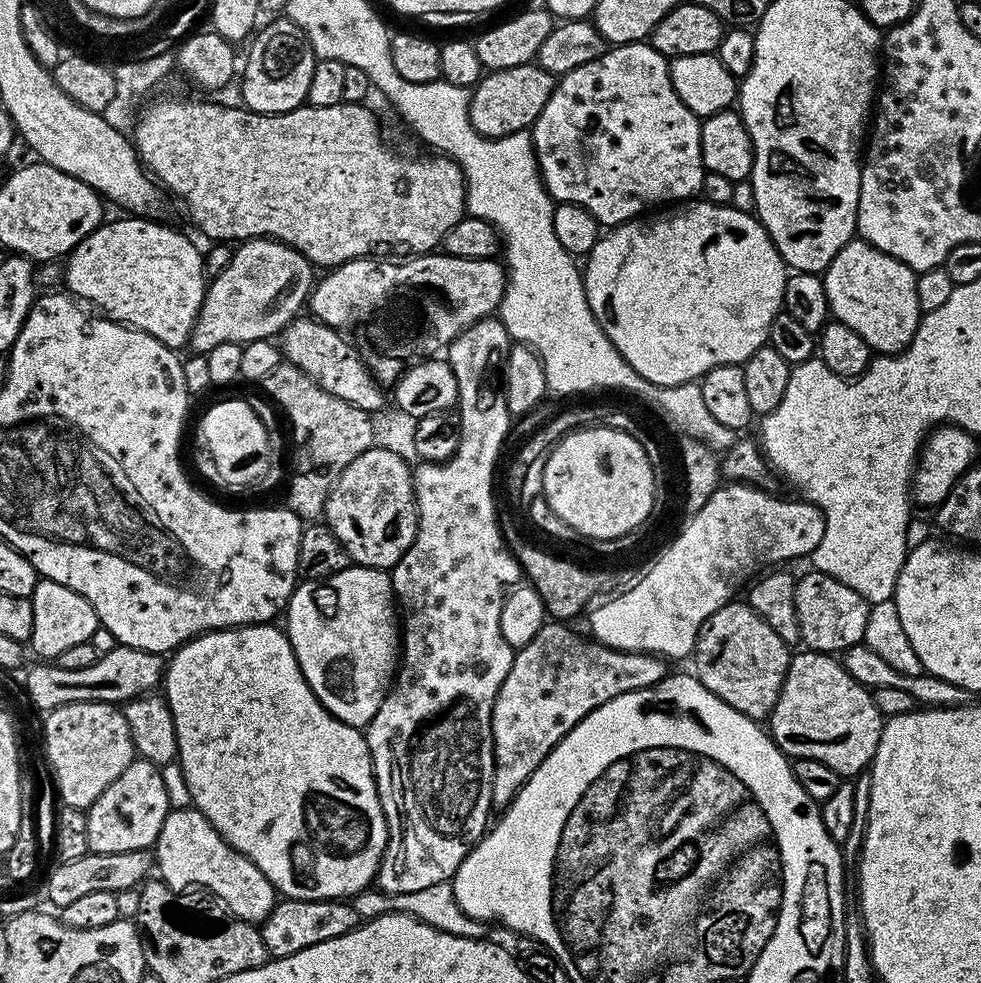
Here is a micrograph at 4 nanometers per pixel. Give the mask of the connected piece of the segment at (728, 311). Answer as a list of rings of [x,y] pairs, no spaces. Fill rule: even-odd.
[[[684,202],[652,215],[629,220],[627,224],[615,225],[611,230],[605,231],[592,247],[592,251],[587,253],[588,265],[583,265],[582,275],[586,298],[590,302],[590,310],[594,318],[600,323],[602,330],[618,350],[618,354],[626,358],[626,362],[645,382],[656,388],[673,388],[679,384],[691,384],[699,381],[705,372],[714,370],[718,366],[743,365],[744,361],[750,358],[750,354],[754,354],[754,350],[768,344],[770,322],[774,322],[776,315],[785,307],[784,287],[789,273],[786,271],[784,259],[768,236],[764,225],[755,215],[740,212],[734,207],[703,202]]]

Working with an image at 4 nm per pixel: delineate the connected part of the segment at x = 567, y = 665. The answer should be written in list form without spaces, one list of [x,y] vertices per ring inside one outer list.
[[[546,622],[525,648],[513,655],[510,674],[498,690],[492,707],[492,753],[494,754],[494,774],[492,775],[492,807],[503,810],[520,793],[522,786],[530,782],[534,770],[546,762],[546,758],[598,706],[610,702],[627,692],[637,692],[640,688],[650,688],[669,675],[670,668],[659,656],[648,652],[623,652],[617,648],[607,648],[597,644],[587,635],[579,636],[568,629],[564,622]]]

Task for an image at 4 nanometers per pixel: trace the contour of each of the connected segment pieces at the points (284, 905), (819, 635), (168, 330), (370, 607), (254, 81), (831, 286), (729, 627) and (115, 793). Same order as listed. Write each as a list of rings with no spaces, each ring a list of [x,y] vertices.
[[[277,899],[270,914],[259,925],[260,937],[266,946],[269,957],[281,960],[298,950],[318,946],[318,942],[330,942],[330,938],[342,938],[361,923],[358,913],[347,900],[290,900]]]
[[[808,570],[796,582],[794,610],[798,614],[798,630],[805,649],[813,652],[842,654],[850,646],[861,643],[866,634],[869,603],[850,586],[830,578],[824,572]]]
[[[128,218],[132,220],[112,220],[101,223],[99,228],[94,229],[81,244],[69,252],[66,257],[66,263],[63,265],[64,278],[63,283],[68,284],[67,291],[73,297],[79,298],[85,305],[99,310],[107,319],[117,320],[120,324],[126,324],[130,328],[136,328],[139,332],[150,334],[158,338],[165,346],[173,350],[180,350],[180,347],[187,345],[192,339],[194,322],[198,318],[198,310],[204,302],[204,293],[206,291],[206,277],[204,275],[204,252],[196,249],[196,244],[188,236],[183,236],[180,232],[175,232],[172,228],[167,228],[164,224],[155,224],[157,221],[152,218]]]
[[[349,566],[338,574],[328,576],[325,580],[306,580],[297,583],[296,589],[292,592],[292,597],[288,599],[286,617],[288,616],[288,628],[286,635],[288,641],[292,643],[294,654],[298,658],[298,666],[306,678],[308,685],[312,687],[312,692],[320,699],[320,705],[328,711],[331,716],[351,728],[363,729],[378,714],[378,706],[382,706],[384,693],[388,691],[397,671],[402,655],[402,628],[398,623],[398,608],[394,603],[394,593],[392,590],[391,575],[383,568],[362,568],[359,566]]]
[[[287,18],[269,20],[272,21],[264,29],[261,27],[247,45],[248,61],[245,64],[243,61],[238,85],[240,84],[240,96],[244,99],[241,100],[243,107],[249,112],[281,116],[284,112],[292,112],[301,107],[307,101],[310,77],[314,75],[318,57],[309,46],[304,31],[294,21]]]
[[[859,238],[842,246],[822,273],[831,315],[850,326],[876,354],[901,352],[914,338],[922,315],[916,277],[910,266]]]
[[[733,598],[706,618],[690,660],[696,663],[696,679],[710,694],[722,698],[738,714],[764,722],[771,717],[778,694],[782,694],[782,682],[792,658],[790,645],[782,642],[778,633],[743,599]]]
[[[139,758],[133,759],[130,766],[126,766],[126,770],[122,770],[122,774],[118,774],[118,778],[114,778],[114,782],[110,782],[110,786],[105,792],[98,797],[92,807],[87,809],[88,813],[88,825],[90,826],[90,849],[94,852],[143,852],[151,849],[156,843],[158,834],[162,830],[162,822],[168,817],[170,811],[170,805],[168,805],[168,788],[164,785],[164,776],[157,765],[151,764],[149,760],[142,760]]]

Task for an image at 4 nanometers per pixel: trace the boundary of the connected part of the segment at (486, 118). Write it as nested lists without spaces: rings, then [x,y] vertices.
[[[535,62],[481,75],[480,83],[471,89],[472,101],[468,107],[474,130],[486,138],[497,140],[506,134],[531,129],[538,114],[542,114],[542,106],[546,106],[556,82],[557,77],[542,70]]]

